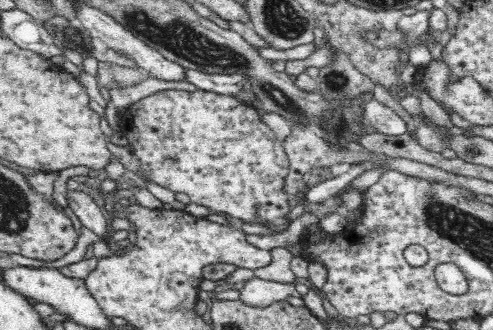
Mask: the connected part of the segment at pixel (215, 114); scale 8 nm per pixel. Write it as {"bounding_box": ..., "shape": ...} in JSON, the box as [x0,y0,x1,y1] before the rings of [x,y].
{"bounding_box":[120,89,291,232],"shape":[[[165,89],[151,93],[144,97],[144,99],[140,99],[137,103],[130,105],[122,113],[120,133],[122,133],[123,137],[127,138],[128,144],[130,146],[132,145],[133,153],[140,160],[141,168],[145,172],[145,175],[158,183],[158,185],[162,185],[162,187],[170,189],[170,191],[174,191],[175,193],[186,193],[192,202],[198,203],[198,205],[205,205],[214,213],[226,213],[227,215],[232,215],[232,217],[238,217],[238,219],[248,222],[260,223],[263,221],[264,223],[272,223],[275,225],[276,232],[287,226],[288,221],[284,218],[284,215],[288,213],[291,207],[286,202],[288,195],[281,192],[281,187],[283,179],[288,173],[289,161],[283,148],[283,142],[275,138],[273,131],[261,119],[260,111],[252,105],[248,105],[232,96],[200,89],[192,92],[186,89]]]}

